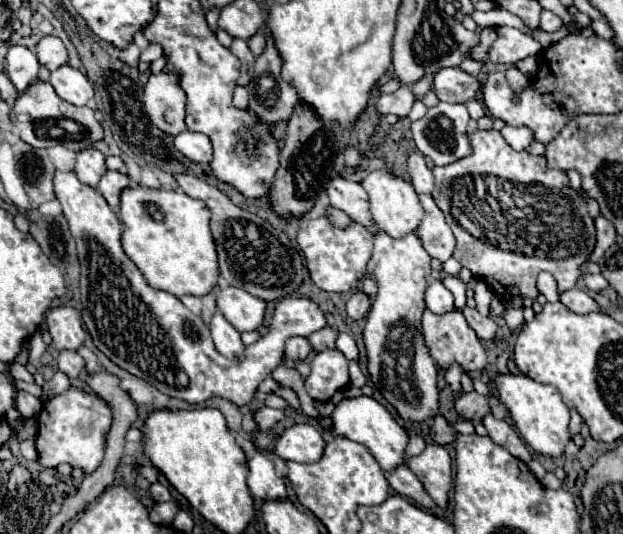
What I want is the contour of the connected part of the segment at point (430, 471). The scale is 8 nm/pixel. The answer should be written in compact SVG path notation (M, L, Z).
M440 445L426 447L424 453L408 459L408 467L422 481L436 505L444 509L452 489L452 459L448 451Z

